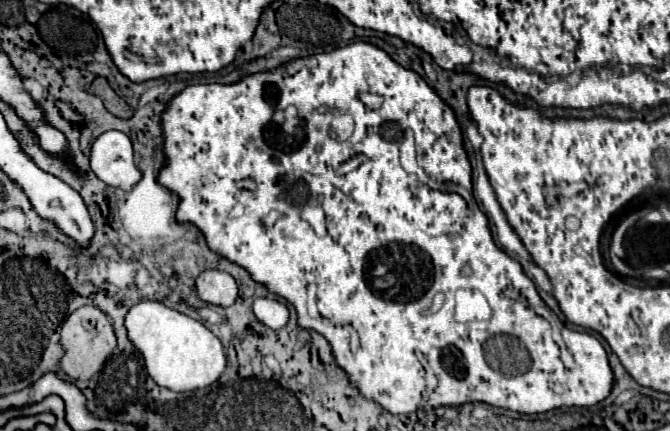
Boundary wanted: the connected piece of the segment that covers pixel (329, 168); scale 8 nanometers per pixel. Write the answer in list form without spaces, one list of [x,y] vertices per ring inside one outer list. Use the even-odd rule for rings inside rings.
[[[352,42],[348,46],[342,48],[334,48],[330,52],[322,52],[322,54],[314,54],[302,60],[294,60],[298,62],[298,72],[292,76],[286,76],[282,66],[274,68],[274,70],[266,70],[266,72],[256,72],[250,74],[234,84],[190,84],[186,86],[182,92],[178,92],[170,102],[168,108],[162,112],[162,150],[166,156],[164,168],[158,176],[158,182],[162,186],[166,186],[168,190],[172,190],[174,194],[180,196],[180,204],[178,204],[178,212],[176,212],[176,220],[178,222],[190,222],[194,224],[206,238],[208,248],[220,256],[224,256],[226,260],[242,266],[244,270],[250,272],[252,280],[266,286],[268,292],[284,298],[286,302],[290,302],[296,308],[298,314],[298,326],[304,330],[314,330],[320,336],[324,336],[330,346],[332,346],[332,354],[336,364],[348,374],[348,380],[354,388],[358,388],[358,392],[366,398],[372,400],[376,404],[380,404],[384,410],[388,410],[394,415],[409,415],[416,412],[418,408],[438,408],[438,406],[462,406],[466,402],[486,402],[490,406],[498,406],[498,408],[506,408],[512,412],[520,412],[520,414],[540,414],[540,412],[548,412],[560,406],[594,406],[598,402],[602,402],[604,398],[610,396],[612,386],[614,386],[614,374],[608,362],[608,354],[604,350],[604,346],[600,344],[598,338],[594,338],[588,332],[572,332],[568,330],[560,318],[546,308],[544,300],[538,296],[534,282],[524,274],[522,266],[518,260],[510,258],[504,250],[500,250],[492,238],[490,226],[488,226],[488,218],[482,210],[474,210],[466,204],[466,200],[454,192],[456,186],[462,186],[466,190],[472,190],[472,166],[468,162],[468,154],[464,150],[464,140],[462,140],[462,128],[458,124],[456,112],[436,94],[436,90],[432,86],[428,86],[428,82],[416,74],[414,70],[408,70],[404,66],[400,66],[398,62],[394,62],[382,48],[368,44],[368,42]],[[358,90],[370,90],[376,92],[380,96],[384,96],[384,102],[378,110],[370,110],[362,104],[362,100],[358,98]],[[286,106],[294,106],[298,110],[298,118],[302,120],[302,132],[304,138],[302,142],[292,142],[292,146],[288,146],[286,136],[270,136],[268,140],[268,130],[266,126],[270,124],[272,116],[276,110],[282,110]],[[336,114],[354,114],[354,132],[346,142],[338,142],[332,140],[328,130],[330,130],[330,122],[334,120]],[[404,130],[412,130],[414,140],[416,140],[416,152],[418,152],[418,166],[426,172],[428,180],[420,180],[416,174],[406,174],[400,166],[398,160],[398,144],[404,136]],[[360,158],[360,166],[352,166],[350,170],[346,170],[346,166],[352,164],[352,160]],[[310,200],[318,200],[324,206],[326,218],[328,218],[328,234],[324,238],[318,238],[314,234],[314,230],[310,228],[310,224],[300,218],[300,208],[310,202]],[[268,212],[278,212],[278,220],[270,226],[264,224],[264,216]],[[370,274],[376,276],[386,276],[386,274],[394,274],[396,284],[388,290],[374,290],[372,288],[372,278],[368,278]],[[458,288],[476,288],[480,290],[486,300],[492,306],[492,318],[484,324],[456,324],[454,322],[454,292]],[[504,288],[512,288],[516,292],[520,292],[518,298],[508,298],[504,296]],[[442,294],[442,304],[434,310],[434,300],[436,296]],[[424,364],[428,364],[432,368],[432,372],[438,378],[438,386],[434,388],[434,392],[430,392],[428,398],[424,398],[426,394],[426,368]]]

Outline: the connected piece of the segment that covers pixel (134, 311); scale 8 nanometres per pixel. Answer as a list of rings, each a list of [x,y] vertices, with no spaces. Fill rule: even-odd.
[[[140,300],[128,310],[124,326],[128,330],[128,340],[142,352],[148,374],[164,388],[174,392],[206,388],[214,384],[226,368],[226,354],[220,340],[202,322],[168,308],[162,302]]]

